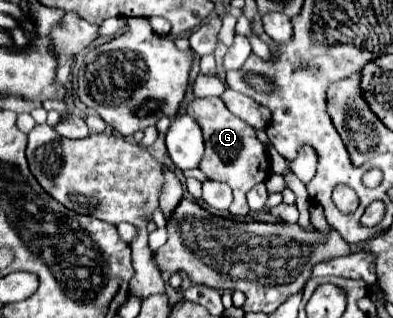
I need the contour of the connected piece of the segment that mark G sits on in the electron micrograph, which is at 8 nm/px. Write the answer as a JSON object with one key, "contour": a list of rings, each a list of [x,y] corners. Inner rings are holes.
{"contour":[[[196,98],[188,106],[188,114],[200,124],[200,128],[204,132],[204,140],[206,140],[206,152],[200,162],[200,170],[210,180],[226,182],[232,188],[234,200],[232,200],[228,212],[234,218],[248,216],[250,208],[246,204],[246,192],[252,186],[264,182],[272,172],[266,146],[258,140],[256,130],[252,126],[248,126],[244,120],[240,120],[238,116],[234,116],[220,98]]]}

